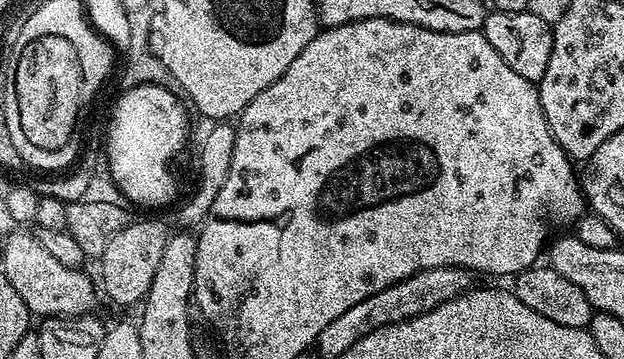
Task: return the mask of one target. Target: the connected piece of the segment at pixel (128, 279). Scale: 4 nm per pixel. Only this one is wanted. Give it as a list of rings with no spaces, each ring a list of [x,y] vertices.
[[[137,218],[130,225],[126,225],[126,229],[122,229],[122,233],[114,233],[114,237],[110,237],[106,249],[98,257],[98,263],[100,263],[98,283],[99,286],[100,283],[104,286],[104,291],[108,294],[110,302],[117,303],[120,307],[132,307],[135,303],[136,306],[143,304],[150,289],[150,281],[154,281],[154,273],[158,270],[158,260],[162,257],[162,249],[166,249],[169,234],[169,228],[164,228],[158,220]]]

